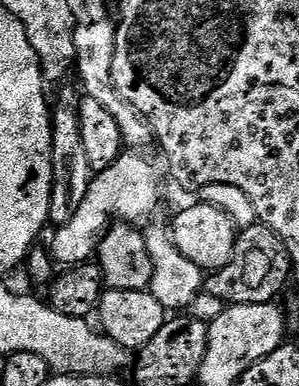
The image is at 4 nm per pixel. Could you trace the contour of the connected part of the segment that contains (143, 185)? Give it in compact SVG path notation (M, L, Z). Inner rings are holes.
M129 151L117 159L107 169L98 172L90 183L89 189L86 191L85 199L81 206L77 209L77 213L73 215L71 221L62 224L51 243L49 242L49 250L52 260L63 267L75 266L79 263L88 262L96 252L97 240L102 236L103 232L110 226L110 223L116 219L122 222L139 223L141 219L154 213L161 199L161 183L156 167L147 159L139 156L142 154Z

